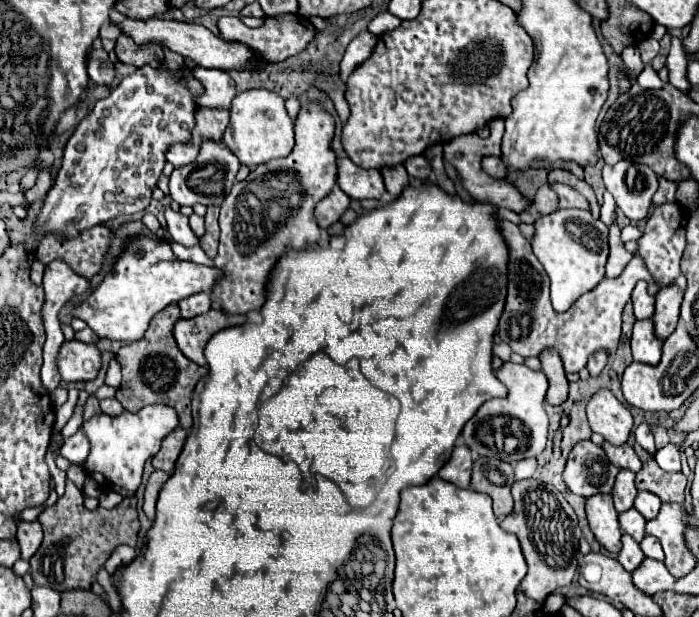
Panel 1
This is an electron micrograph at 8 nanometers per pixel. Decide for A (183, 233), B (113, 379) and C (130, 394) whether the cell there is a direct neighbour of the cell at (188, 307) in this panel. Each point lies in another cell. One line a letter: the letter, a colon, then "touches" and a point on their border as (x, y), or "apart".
A: apart
B: apart
C: touches (179, 309)

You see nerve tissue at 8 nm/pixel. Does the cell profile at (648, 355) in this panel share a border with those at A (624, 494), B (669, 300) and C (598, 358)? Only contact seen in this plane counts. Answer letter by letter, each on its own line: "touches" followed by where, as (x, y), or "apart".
A: apart
B: touches (655, 333)
C: apart

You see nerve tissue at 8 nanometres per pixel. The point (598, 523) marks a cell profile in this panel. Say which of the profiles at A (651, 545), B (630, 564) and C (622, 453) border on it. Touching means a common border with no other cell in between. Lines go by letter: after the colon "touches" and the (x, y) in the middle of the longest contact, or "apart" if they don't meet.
A: apart
B: touches (621, 543)
C: apart

